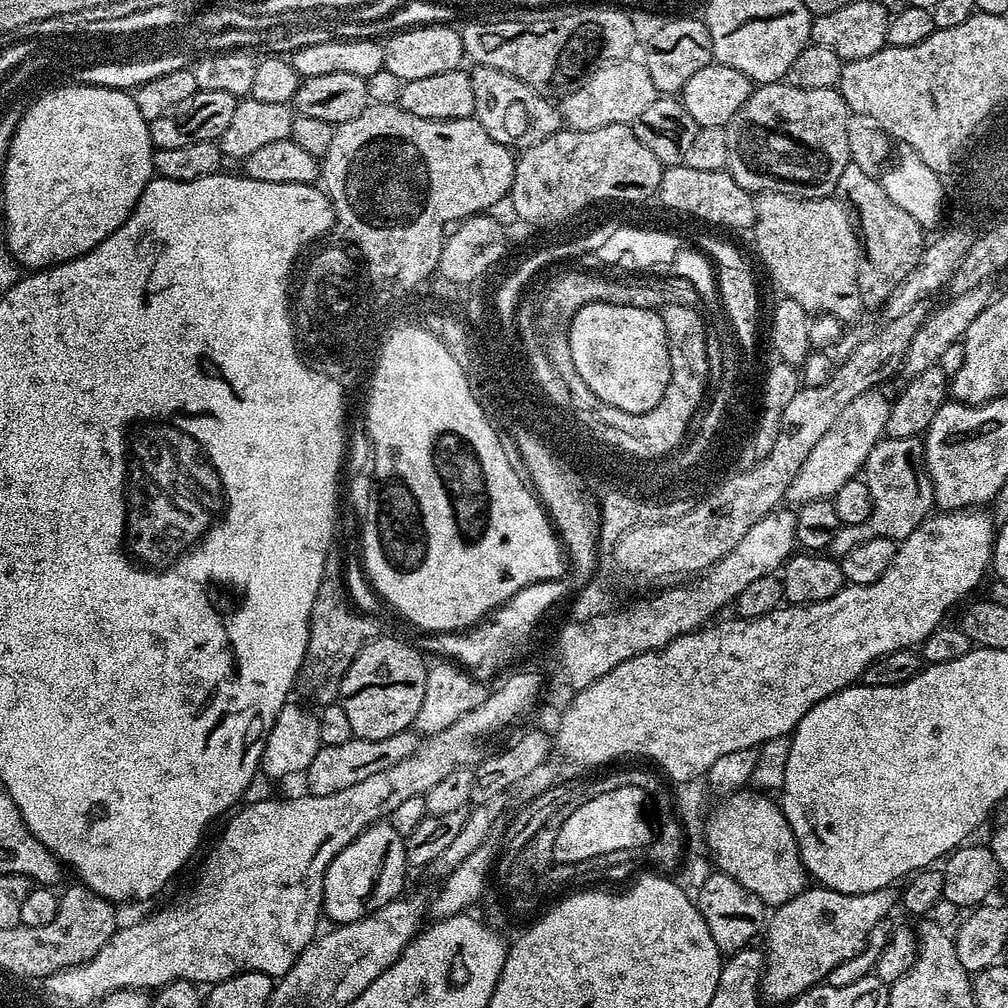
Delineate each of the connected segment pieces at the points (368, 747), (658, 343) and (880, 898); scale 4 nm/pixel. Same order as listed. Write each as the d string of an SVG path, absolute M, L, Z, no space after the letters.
M412 730L390 734L390 738L378 738L377 740L358 740L353 738L341 745L323 745L315 754L306 771L306 778L308 778L307 791L314 796L338 794L338 790L346 790L346 786L354 786L354 782L362 782L362 778L370 778L370 774L378 774L380 770L386 770L402 762L404 758L410 758L414 754L417 745L417 733Z
M593 303L582 306L582 310L578 310L576 317L572 319L568 341L575 375L580 375L581 382L604 403L604 406L632 413L648 412L658 406L662 397L668 393L670 353L666 326L659 311L621 304Z
M809 886L802 894L790 898L790 902L775 909L766 920L766 931L763 933L764 944L762 943L765 957L764 970L760 978L761 997L767 1003L769 1000L772 1004L784 1006L788 1001L807 992L808 989L827 981L830 970L834 970L834 966L838 966L844 960L854 958L854 954L858 954L858 950L866 946L870 930L874 930L874 926L878 926L878 922L889 915L887 912L895 904L897 907L898 892L895 887L855 896L854 894L842 894L833 888Z

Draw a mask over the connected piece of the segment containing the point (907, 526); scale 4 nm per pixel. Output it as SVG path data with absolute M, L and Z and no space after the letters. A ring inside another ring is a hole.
M881 438L870 450L862 469L862 478L868 483L872 499L870 518L838 529L832 539L831 555L844 556L854 550L856 544L870 542L870 538L890 538L899 542L914 534L914 530L928 519L934 504L932 485L927 475L921 474L925 468L924 445L919 439ZM916 472L920 472L920 476Z

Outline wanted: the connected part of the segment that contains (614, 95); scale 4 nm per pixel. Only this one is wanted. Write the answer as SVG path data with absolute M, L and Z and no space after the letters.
M639 59L615 60L613 64L601 64L592 71L579 81L580 85L576 84L567 93L569 96L564 101L559 101L563 123L569 129L585 132L615 124L630 126L638 118L638 114L643 114L650 102L657 98L654 78L650 78L650 70Z

